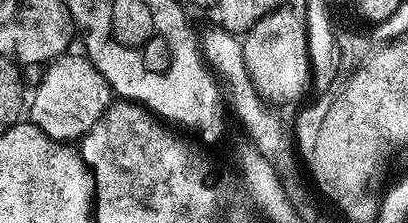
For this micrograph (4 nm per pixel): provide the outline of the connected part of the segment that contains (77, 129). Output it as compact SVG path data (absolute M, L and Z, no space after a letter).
M81 54L73 55L57 60L59 72L54 65L45 68L47 77L55 79L51 86L46 79L39 83L34 93L34 104L31 107L29 104L28 107L29 122L39 127L48 137L59 141L74 141L70 139L78 139L81 135L89 136L112 106L112 92L105 77L89 59Z

